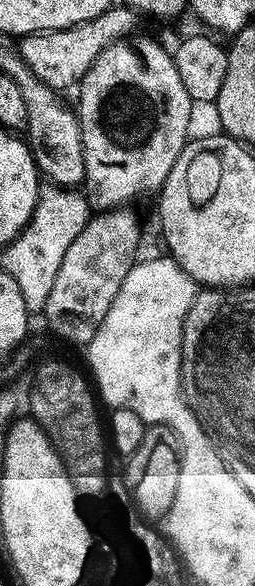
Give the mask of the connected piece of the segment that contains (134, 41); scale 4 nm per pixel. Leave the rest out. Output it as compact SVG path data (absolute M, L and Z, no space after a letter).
M136 36L120 40L110 47L106 47L101 52L100 57L89 68L88 74L79 83L78 91L80 96L78 104L76 103L76 111L78 120L81 122L82 141L85 148L85 178L83 180L84 195L93 211L113 211L119 207L125 207L127 204L133 203L134 198L138 198L150 192L157 193L161 191L167 180L168 174L171 173L172 166L175 165L176 158L179 157L183 150L183 146L188 143L190 134L190 120L192 118L192 107L194 101L188 94L188 90L184 87L184 82L181 81L180 74L177 73L176 64L171 51L167 50L152 38L146 36Z

